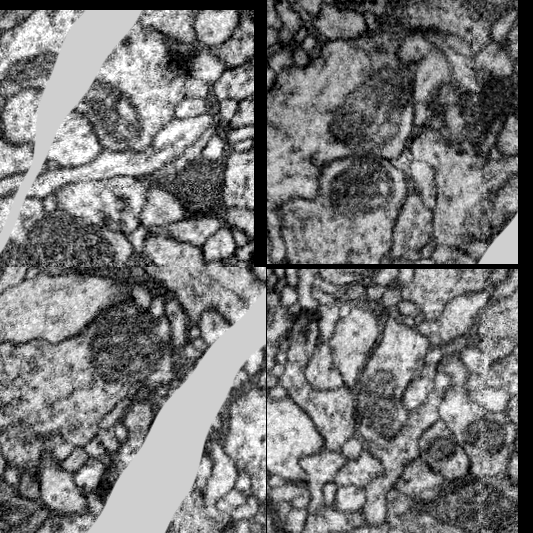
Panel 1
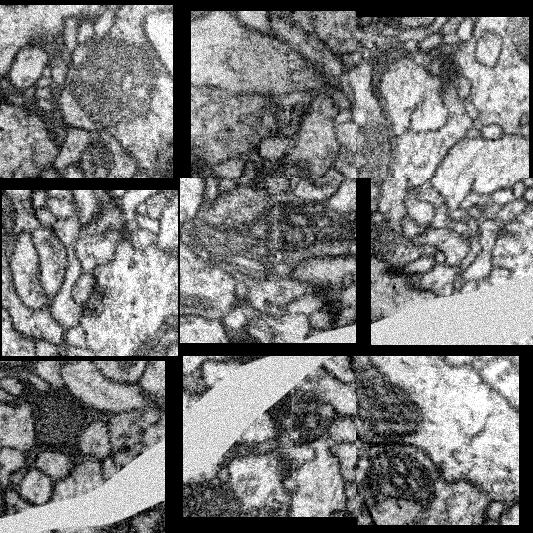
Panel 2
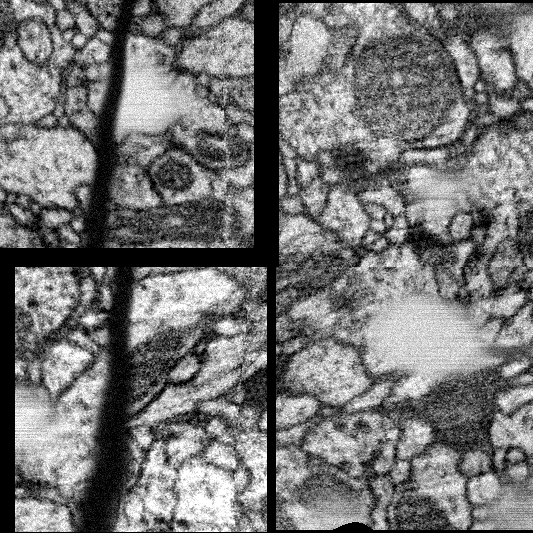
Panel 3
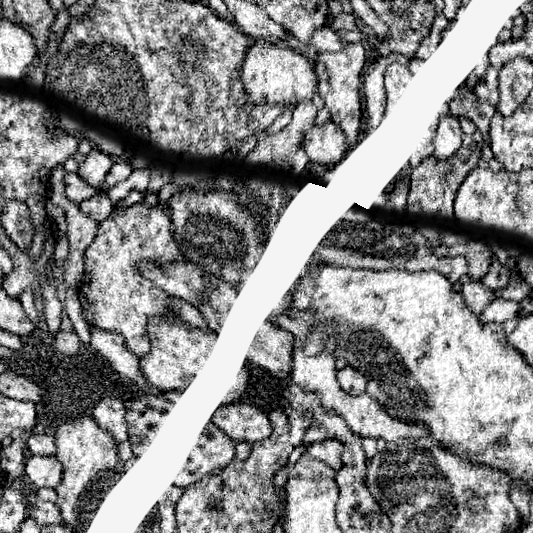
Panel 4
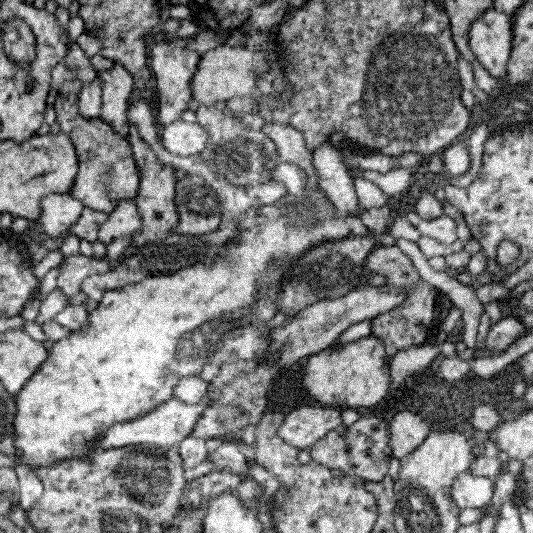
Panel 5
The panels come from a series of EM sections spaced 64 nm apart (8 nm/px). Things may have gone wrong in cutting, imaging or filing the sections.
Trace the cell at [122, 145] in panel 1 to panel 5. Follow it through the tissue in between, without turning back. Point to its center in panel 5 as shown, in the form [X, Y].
[408, 326]

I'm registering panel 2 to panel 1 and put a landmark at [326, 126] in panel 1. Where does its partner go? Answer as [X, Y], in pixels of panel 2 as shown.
[431, 418]

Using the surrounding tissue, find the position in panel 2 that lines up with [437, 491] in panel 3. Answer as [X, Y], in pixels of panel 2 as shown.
[82, 486]

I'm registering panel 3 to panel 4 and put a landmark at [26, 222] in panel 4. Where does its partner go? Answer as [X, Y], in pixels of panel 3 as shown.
[499, 257]

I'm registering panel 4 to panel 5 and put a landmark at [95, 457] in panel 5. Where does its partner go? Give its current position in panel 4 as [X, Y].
[454, 458]

